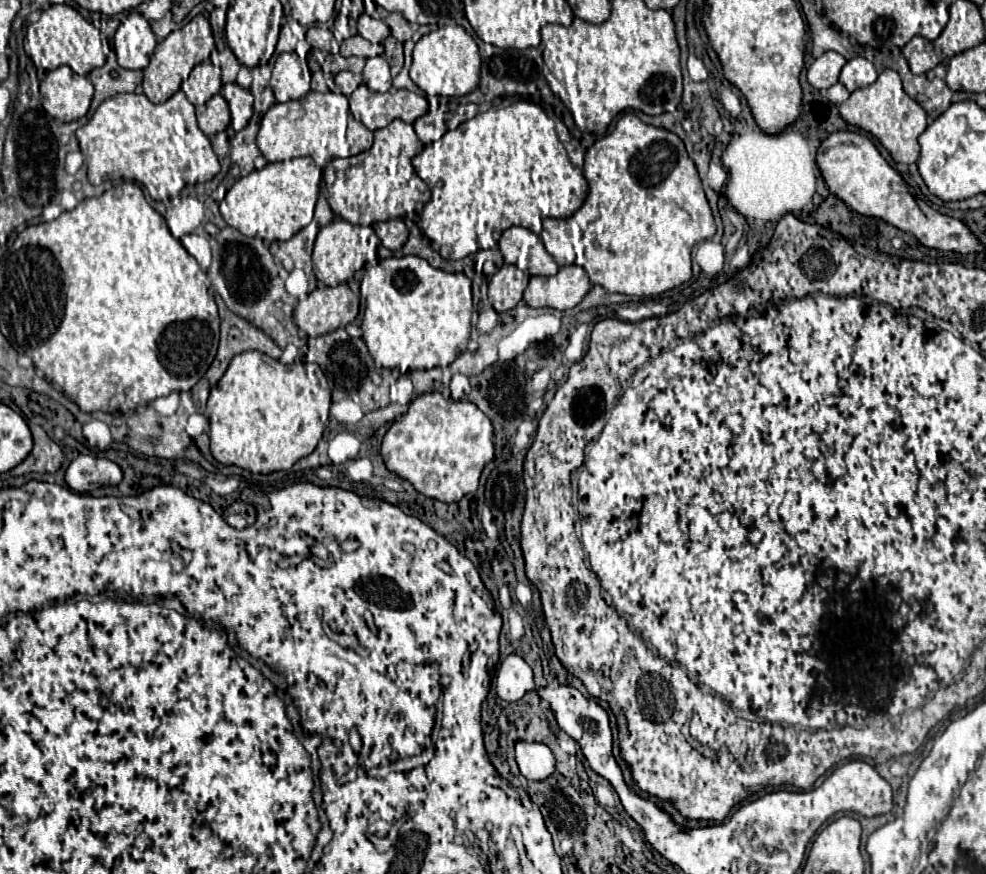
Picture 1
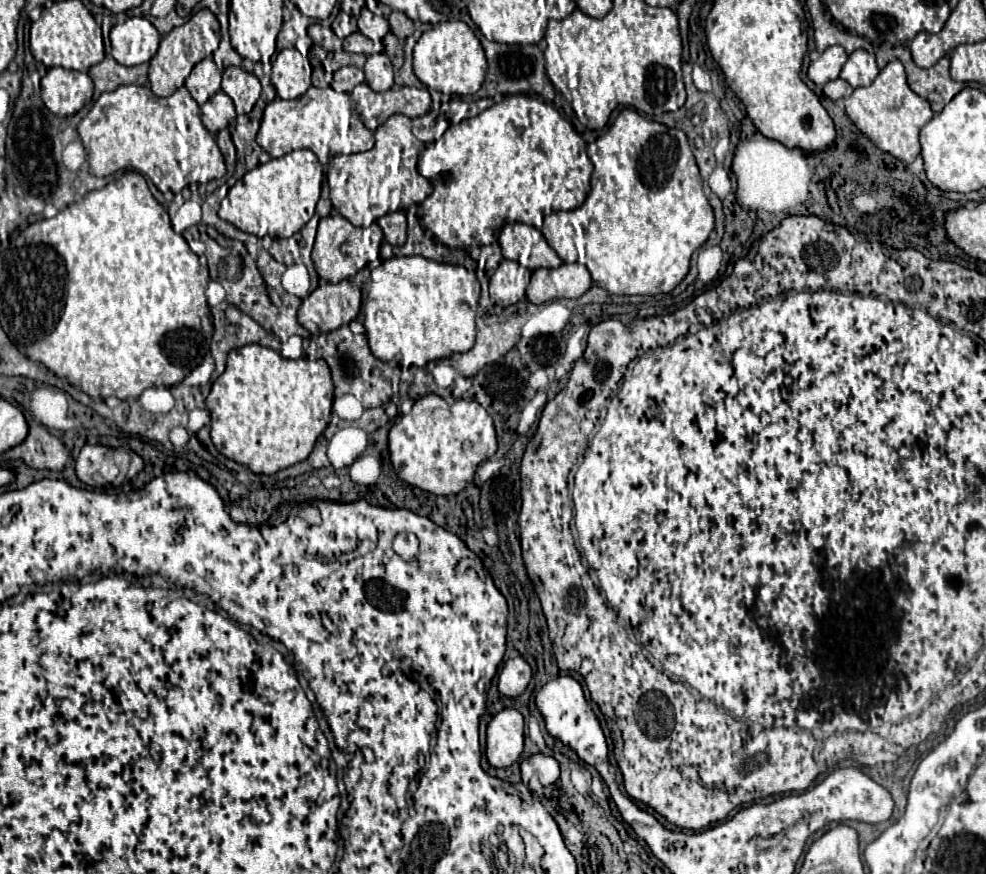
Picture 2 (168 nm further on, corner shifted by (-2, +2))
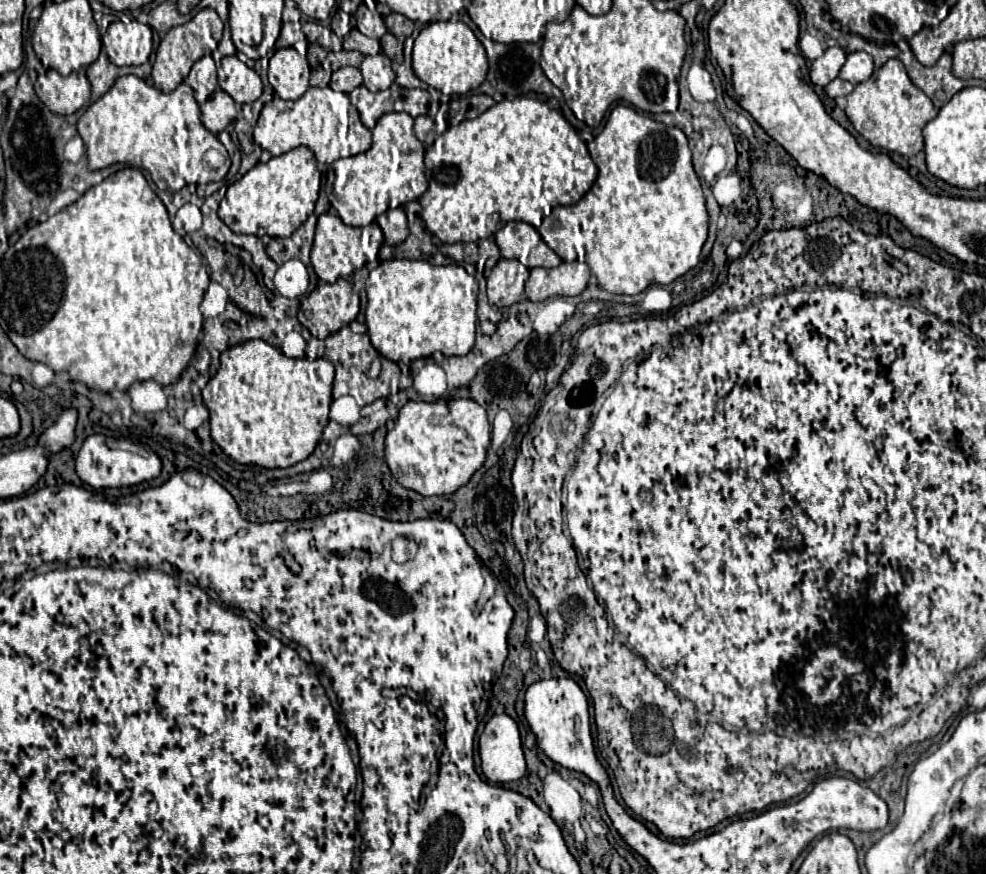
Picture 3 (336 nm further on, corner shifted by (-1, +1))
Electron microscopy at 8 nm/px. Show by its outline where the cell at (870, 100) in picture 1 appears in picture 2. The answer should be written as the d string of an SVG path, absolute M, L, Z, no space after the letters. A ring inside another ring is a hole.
M901 61L887 63L887 67L869 87L857 87L849 97L845 97L845 113L855 123L855 127L881 151L889 151L903 163L913 163L915 157L921 153L919 131L933 117L931 105L917 93L913 93L907 85Z

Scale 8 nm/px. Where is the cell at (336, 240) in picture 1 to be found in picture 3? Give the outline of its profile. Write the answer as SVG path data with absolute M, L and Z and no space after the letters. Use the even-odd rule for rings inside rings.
M322 214L318 216L316 226L316 238L310 254L310 262L314 266L314 272L324 280L334 284L338 278L348 278L355 272L378 258L381 246L384 243L384 236L381 228L376 222L361 227L352 228L344 224L336 214Z

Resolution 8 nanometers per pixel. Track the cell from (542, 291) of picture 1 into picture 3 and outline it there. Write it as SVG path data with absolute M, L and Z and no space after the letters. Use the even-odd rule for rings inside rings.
M562 262L558 268L532 268L526 282L526 298L542 302L552 296L578 296L590 280L584 262Z

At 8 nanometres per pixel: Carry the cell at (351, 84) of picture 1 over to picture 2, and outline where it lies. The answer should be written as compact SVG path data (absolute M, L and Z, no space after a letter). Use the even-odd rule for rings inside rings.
M349 65L349 67L341 67L341 69L333 75L331 87L333 87L335 91L351 93L353 87L359 85L359 83L363 83L363 69Z

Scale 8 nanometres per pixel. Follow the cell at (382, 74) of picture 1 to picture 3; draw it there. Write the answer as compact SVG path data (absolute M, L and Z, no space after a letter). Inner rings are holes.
M384 54L366 56L360 64L360 72L364 76L364 86L372 92L386 90L394 82L394 72L390 68L390 58Z

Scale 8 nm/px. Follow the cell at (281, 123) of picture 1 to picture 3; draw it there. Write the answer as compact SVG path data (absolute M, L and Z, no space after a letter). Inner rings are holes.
M310 88L298 100L274 98L260 112L254 128L254 142L268 150L272 156L286 154L296 146L308 146L318 162L330 164L338 158L366 152L372 144L370 130L362 124L357 109L351 104L349 95L334 92L332 88ZM348 134L348 140L346 140Z

